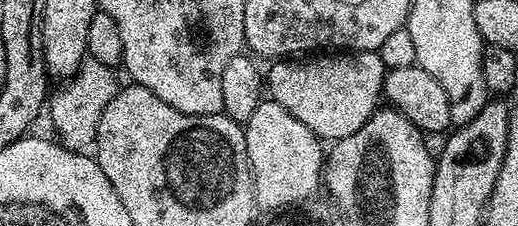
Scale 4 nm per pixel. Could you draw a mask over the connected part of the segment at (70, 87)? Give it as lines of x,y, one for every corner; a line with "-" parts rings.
86,57
73,77
62,81
57,91
52,91
47,102
47,118
53,121
53,130
62,146
69,150
85,152
97,141
99,120
103,116
103,108
107,108
110,100
119,89
118,71
107,64
99,64
99,60

